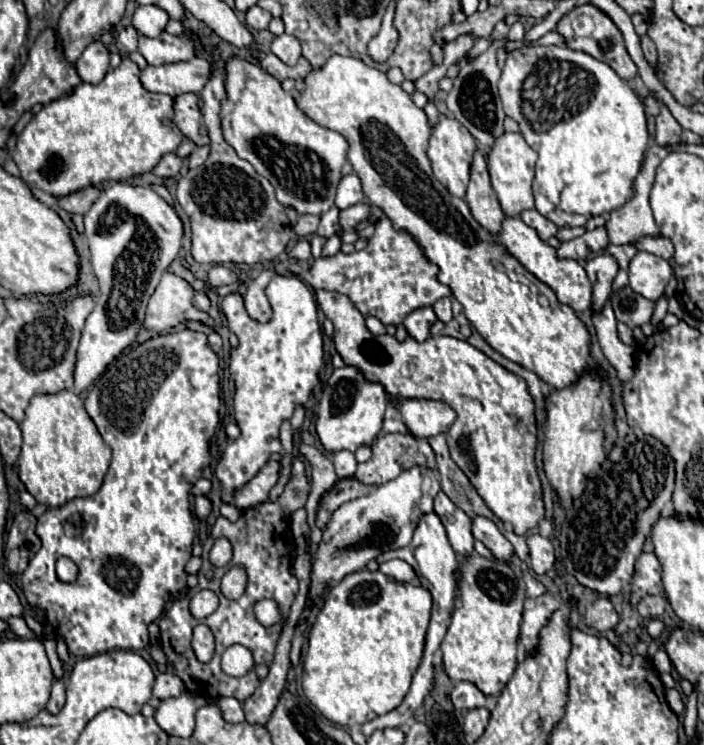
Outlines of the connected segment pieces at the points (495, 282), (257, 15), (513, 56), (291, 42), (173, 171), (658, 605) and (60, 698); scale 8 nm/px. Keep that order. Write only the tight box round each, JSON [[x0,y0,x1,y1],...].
[[295,55,591,389],[245,7,271,29],[499,45,649,227],[271,35,301,65],[153,153,183,177],[637,595,665,619],[47,681,65,715]]

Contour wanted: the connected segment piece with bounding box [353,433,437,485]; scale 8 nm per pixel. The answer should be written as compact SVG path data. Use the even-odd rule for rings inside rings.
M401 433L381 435L381 437L377 437L377 441L373 445L373 457L369 461L357 465L353 479L359 483L365 483L365 485L383 485L383 483L395 479L401 471L411 469L415 465L437 469L435 467L435 453L425 439L415 439L413 435L401 435Z

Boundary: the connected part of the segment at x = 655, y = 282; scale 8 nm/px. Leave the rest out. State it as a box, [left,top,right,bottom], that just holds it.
[629,251,673,295]

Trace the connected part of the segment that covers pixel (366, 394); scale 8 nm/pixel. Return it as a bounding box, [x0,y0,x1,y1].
[317,367,387,453]

